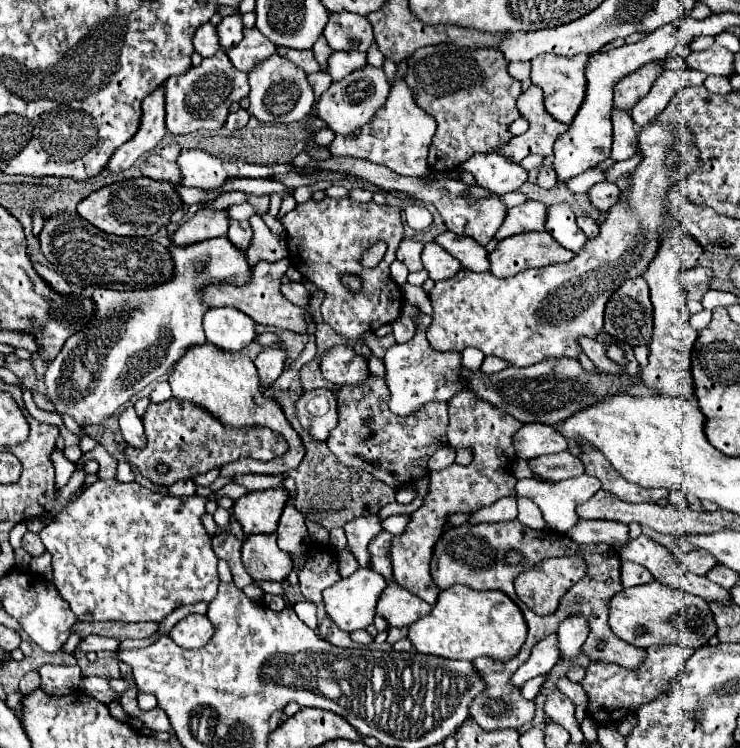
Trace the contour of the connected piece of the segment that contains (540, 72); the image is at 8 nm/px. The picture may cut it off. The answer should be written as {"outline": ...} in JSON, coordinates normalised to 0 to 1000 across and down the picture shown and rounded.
{"outline":[[[727,74],[719,79],[719,111],[735,122],[738,148],[743,148],[743,154],[757,164],[770,167],[776,154],[781,151],[781,143],[786,140],[792,122],[792,103],[789,103],[792,84],[795,84],[795,74],[778,74],[778,76]]]}

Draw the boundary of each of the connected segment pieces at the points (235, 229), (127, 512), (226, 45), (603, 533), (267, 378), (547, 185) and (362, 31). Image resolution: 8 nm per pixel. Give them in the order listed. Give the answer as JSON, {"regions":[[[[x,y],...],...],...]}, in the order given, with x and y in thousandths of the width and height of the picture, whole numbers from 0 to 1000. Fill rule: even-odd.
{"regions":[[[[311,295],[311,309],[308,309],[308,317],[311,317],[311,322],[314,322],[319,330],[335,333],[338,320],[341,320],[341,306],[338,306],[338,298],[335,298],[335,295]]],[[[132,640],[127,648],[122,648],[103,670],[89,675],[78,689],[70,691],[70,697],[54,710],[57,726],[62,729],[62,737],[70,742],[70,763],[73,763],[73,782],[78,793],[95,806],[95,814],[105,825],[105,830],[211,830],[216,833],[224,822],[230,822],[238,811],[278,803],[284,806],[295,790],[295,745],[286,737],[286,718],[276,707],[270,691],[276,689],[276,675],[281,664],[259,662],[259,664],[230,664],[208,659],[186,646],[165,646],[157,640]]],[[[314,20],[314,23],[303,23],[295,33],[295,47],[297,47],[297,63],[303,68],[308,68],[311,63],[322,60],[322,55],[327,52],[327,25],[324,20]]],[[[781,697],[770,710],[778,726],[843,726],[849,721],[849,702],[835,697]]],[[[359,464],[346,480],[343,488],[349,493],[349,507],[351,507],[351,520],[354,525],[359,525],[370,509],[378,504],[378,499],[384,495],[384,469],[381,467],[368,467]]],[[[730,226],[727,231],[727,247],[732,253],[746,253],[751,247],[751,231],[743,226]]],[[[446,17],[438,36],[438,49],[443,60],[454,68],[497,68],[505,57],[505,44],[495,23],[481,17]]]]}

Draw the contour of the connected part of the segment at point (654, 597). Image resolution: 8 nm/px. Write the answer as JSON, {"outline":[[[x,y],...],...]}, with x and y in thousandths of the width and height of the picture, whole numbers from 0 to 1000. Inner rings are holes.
{"outline":[[[889,774],[838,790],[824,803],[822,836],[832,852],[868,868],[878,862],[919,862],[943,868],[954,862],[970,844],[965,822],[954,803],[922,787],[895,782]]]}

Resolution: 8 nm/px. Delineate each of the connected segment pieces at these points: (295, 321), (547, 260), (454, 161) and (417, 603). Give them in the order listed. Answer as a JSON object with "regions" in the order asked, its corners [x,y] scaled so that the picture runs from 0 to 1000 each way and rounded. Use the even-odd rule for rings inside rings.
{"regions":[[[[384,345],[369,352],[351,349],[343,354],[343,368],[341,376],[332,378],[330,384],[300,384],[300,381],[284,381],[276,386],[276,400],[284,410],[300,410],[300,408],[311,408],[319,410],[324,416],[330,416],[332,421],[338,421],[346,432],[354,434],[368,434],[368,437],[381,437],[389,440],[395,445],[411,448],[416,440],[416,426],[422,426],[422,413],[419,408],[414,410],[403,410],[392,402],[386,402],[381,397],[381,392],[376,389],[376,381],[380,381],[381,368],[385,368],[392,356],[391,345]]],[[[741,309],[700,311],[689,320],[678,320],[662,338],[662,362],[670,370],[695,370],[711,357],[738,357],[749,352],[770,349],[776,338],[762,333]]],[[[605,57],[568,63],[551,79],[549,111],[559,122],[562,140],[592,164],[578,205],[581,229],[616,229],[641,205],[668,205],[692,183],[686,167],[703,156],[697,132],[705,116],[684,92],[686,82],[673,66],[619,66]]],[[[524,779],[511,801],[511,822],[522,825],[527,838],[551,838],[568,825],[581,822],[581,809],[554,790],[543,787],[538,779]]]]}

